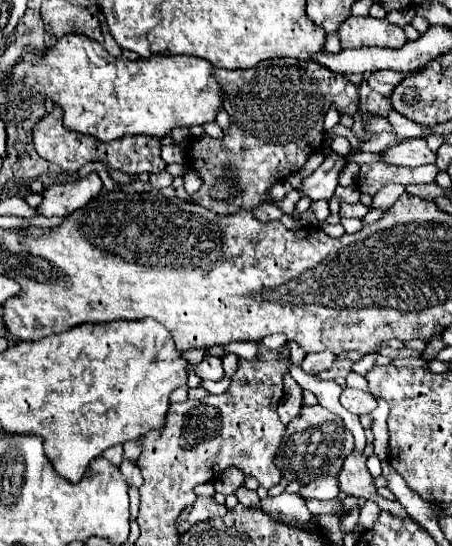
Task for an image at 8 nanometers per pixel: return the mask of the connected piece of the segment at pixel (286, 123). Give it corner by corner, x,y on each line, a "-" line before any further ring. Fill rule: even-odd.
269,59
251,69
213,69
213,75
225,91
223,105
231,117
231,127
223,139
205,139
205,135
193,139
191,161
203,185
191,199
221,215
239,209
251,211
255,205
269,201
269,187
299,171
307,157
323,147
323,117
329,107
349,117
357,113
357,85
345,75
337,77
337,73
329,73
329,69
315,61
-
225,171
233,175
237,187
231,203
211,197
213,185
219,183

